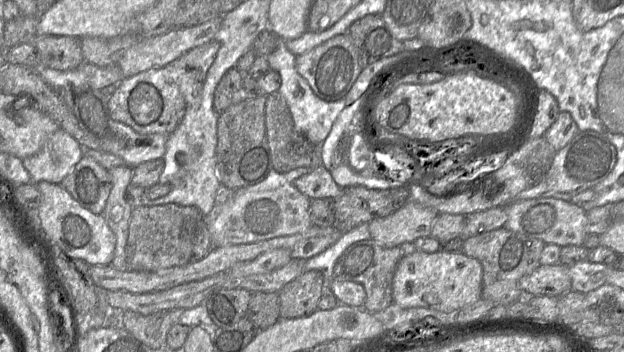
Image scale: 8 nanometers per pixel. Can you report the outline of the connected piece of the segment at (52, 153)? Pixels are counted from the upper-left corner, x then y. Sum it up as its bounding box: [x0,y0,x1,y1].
[23,128,84,184]

